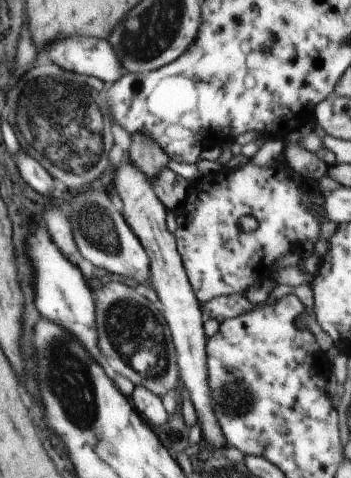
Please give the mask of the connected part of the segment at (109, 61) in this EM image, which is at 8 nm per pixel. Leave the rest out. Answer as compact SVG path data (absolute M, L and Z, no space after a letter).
M56 39L46 51L48 59L63 70L85 77L93 75L107 86L120 79L118 71L123 65L104 39Z

